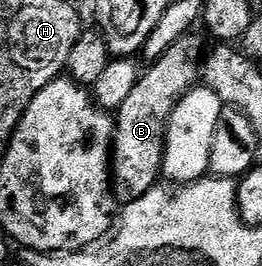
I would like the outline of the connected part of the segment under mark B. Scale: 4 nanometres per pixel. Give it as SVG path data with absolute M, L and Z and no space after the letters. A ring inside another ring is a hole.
M196 34L183 35L174 42L165 54L148 67L140 75L137 86L133 86L133 91L129 93L129 98L121 102L114 117L115 139L113 141L113 156L116 161L127 160L127 192L128 197L134 198L145 194L150 188L156 187L160 183L163 170L163 148L167 144L167 124L171 120L171 115L175 109L175 101L179 100L192 88L200 83L205 59L205 47L203 48L204 37Z

